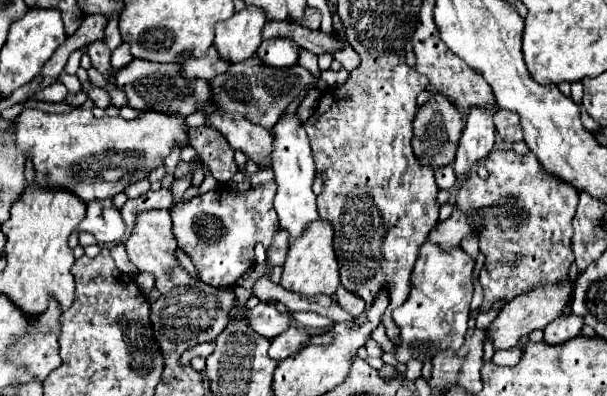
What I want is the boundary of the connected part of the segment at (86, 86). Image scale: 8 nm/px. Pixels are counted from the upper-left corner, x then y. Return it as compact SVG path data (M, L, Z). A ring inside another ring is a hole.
M78 68L78 78L82 80L83 91L87 91L88 98L95 106L105 110L111 103L109 94L105 90L96 88L90 83L84 68Z

